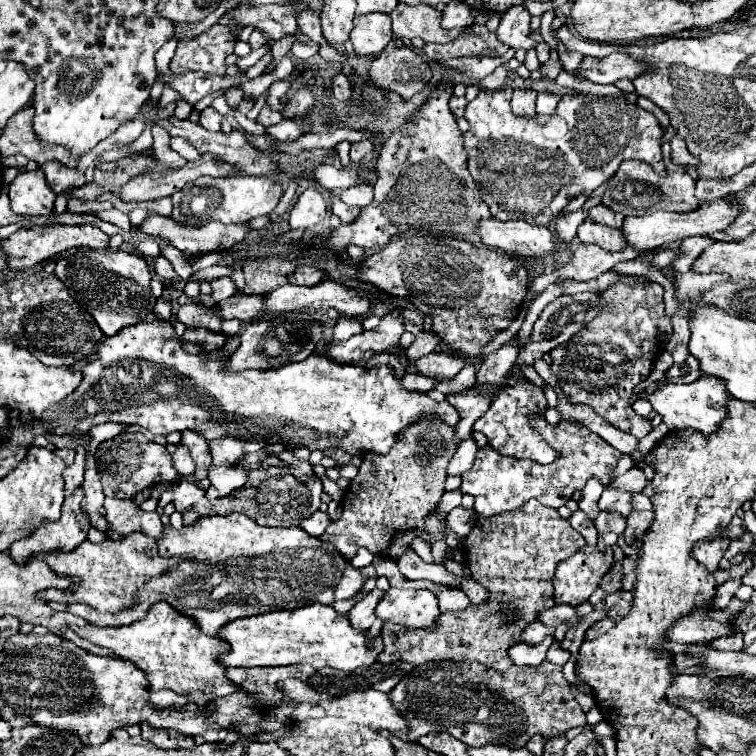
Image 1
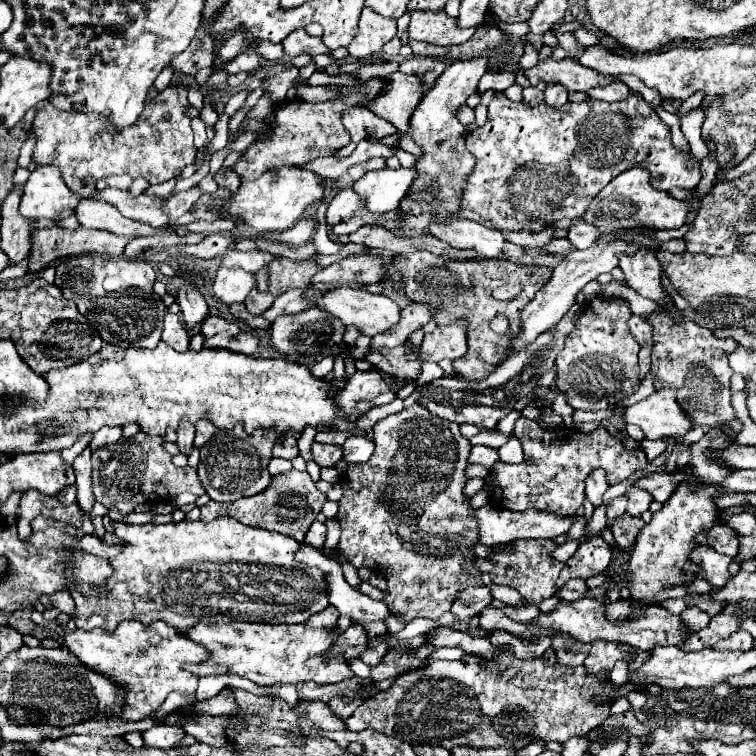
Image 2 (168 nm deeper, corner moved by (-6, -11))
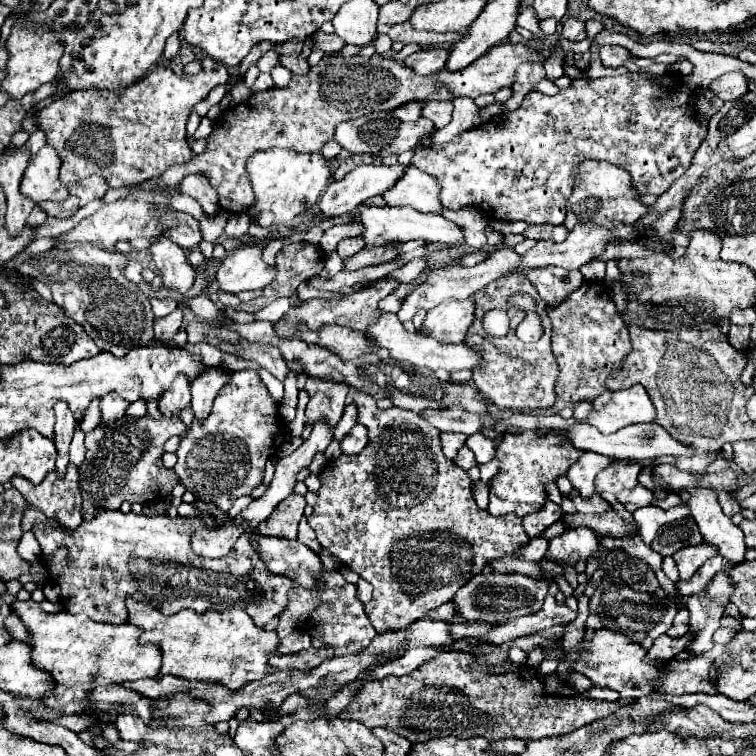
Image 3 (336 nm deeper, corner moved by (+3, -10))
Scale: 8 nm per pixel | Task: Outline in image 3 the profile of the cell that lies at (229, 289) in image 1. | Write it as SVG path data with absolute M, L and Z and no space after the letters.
M241 246L227 254L215 274L215 280L221 292L237 294L241 290L263 290L275 276L277 270L261 260L259 246Z

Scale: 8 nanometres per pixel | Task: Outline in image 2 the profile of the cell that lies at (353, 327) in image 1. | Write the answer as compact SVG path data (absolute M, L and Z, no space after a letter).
M328 356L314 365L310 365L308 368L315 377L322 378L329 372L333 371L334 361L335 357Z

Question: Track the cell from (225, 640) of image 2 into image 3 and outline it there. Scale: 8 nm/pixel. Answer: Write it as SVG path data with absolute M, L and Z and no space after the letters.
M127 598L129 622L143 628L141 642L157 642L163 650L163 666L159 676L173 674L187 680L215 680L231 690L243 688L251 680L263 680L273 672L269 658L277 656L279 636L253 624L251 616L239 608L227 608L223 612L207 610L205 614L193 610L181 610L173 616L165 616L147 602Z

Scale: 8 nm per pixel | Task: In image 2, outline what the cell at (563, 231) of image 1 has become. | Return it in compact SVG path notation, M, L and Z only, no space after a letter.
M552 239L548 245L544 245L544 249L548 253L568 253L572 249L572 245L568 243L568 239Z

